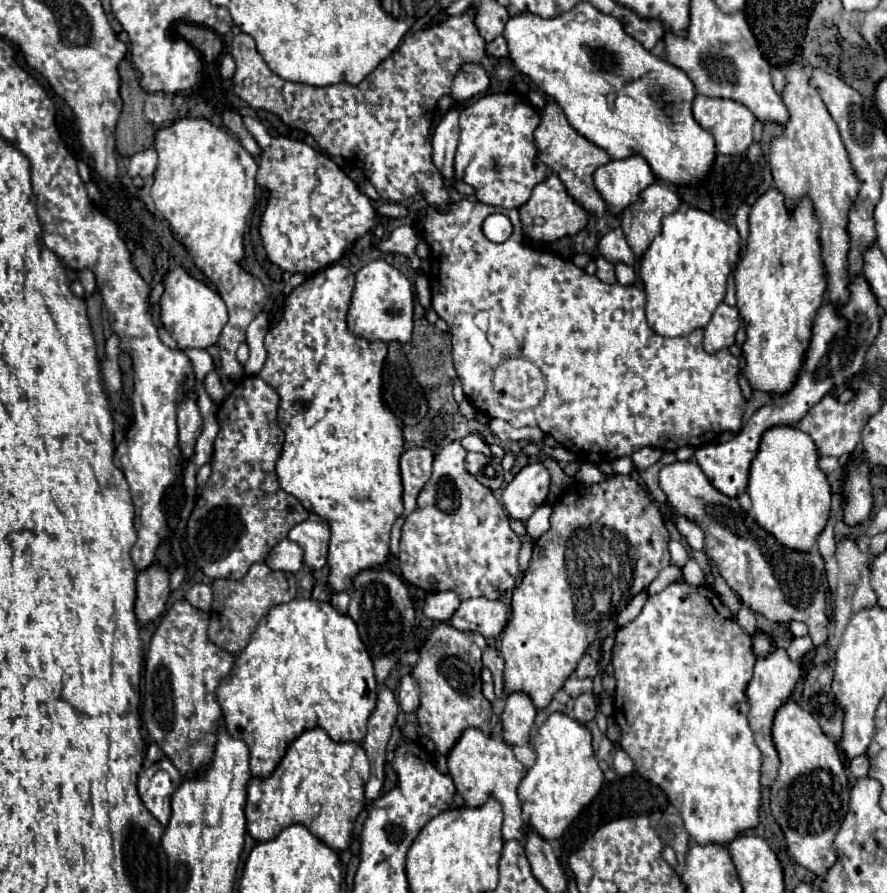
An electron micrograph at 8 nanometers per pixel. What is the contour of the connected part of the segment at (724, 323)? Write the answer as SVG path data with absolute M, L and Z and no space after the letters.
M720 303L714 311L710 323L704 329L704 351L716 353L720 349L726 349L734 345L734 337L742 325L740 313L736 307L730 307L726 303Z

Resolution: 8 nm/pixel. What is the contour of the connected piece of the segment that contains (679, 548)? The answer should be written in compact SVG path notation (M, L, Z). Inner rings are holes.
M670 541L670 555L672 555L672 563L676 563L678 567L684 567L684 563L688 561L688 551L678 541Z

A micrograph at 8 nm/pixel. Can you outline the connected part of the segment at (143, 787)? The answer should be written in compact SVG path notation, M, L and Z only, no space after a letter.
M170 759L152 763L138 775L138 793L146 809L166 827L170 819L170 797L178 789L182 773Z

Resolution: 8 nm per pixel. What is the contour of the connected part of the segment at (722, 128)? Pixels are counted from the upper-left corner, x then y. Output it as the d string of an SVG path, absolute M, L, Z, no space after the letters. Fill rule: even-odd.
M696 95L692 109L700 127L712 133L718 153L742 155L750 147L756 117L742 103Z

